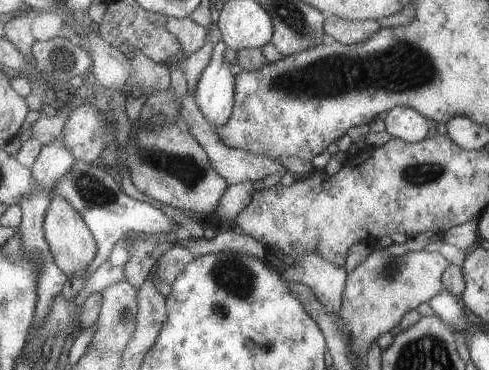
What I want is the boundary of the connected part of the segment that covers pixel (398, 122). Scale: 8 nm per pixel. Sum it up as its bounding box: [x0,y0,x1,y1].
[384,107,428,143]

